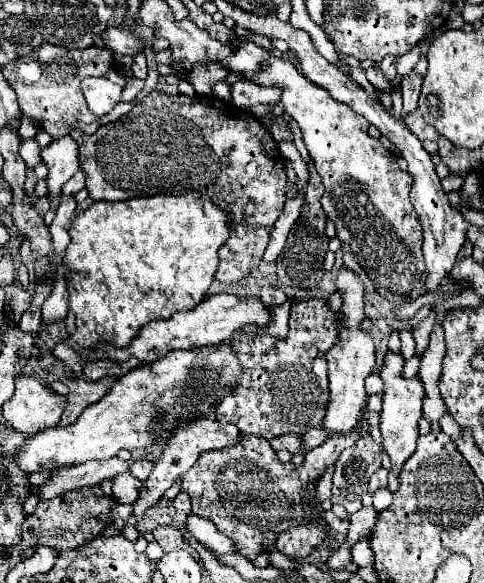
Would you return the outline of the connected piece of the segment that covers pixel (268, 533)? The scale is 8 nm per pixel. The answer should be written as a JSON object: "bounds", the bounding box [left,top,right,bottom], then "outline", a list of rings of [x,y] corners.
{"bounds":[181,394,381,560],"outline":[[[381,394],[369,396],[361,424],[351,428],[349,434],[327,438],[327,442],[307,452],[305,462],[299,468],[295,468],[291,462],[279,462],[269,440],[259,436],[243,436],[237,446],[203,452],[195,466],[183,474],[181,482],[181,488],[191,496],[191,512],[201,518],[209,518],[221,534],[229,536],[237,544],[245,558],[253,560],[261,550],[273,544],[283,530],[303,522],[303,486],[319,480],[325,468],[337,462],[339,454],[353,446],[363,432],[369,434],[367,418],[371,412],[379,414],[381,404]]]}

